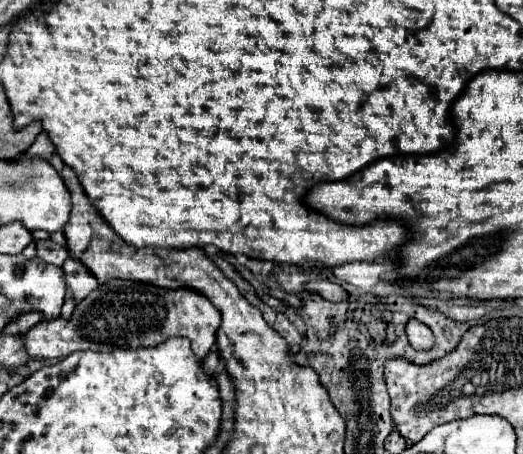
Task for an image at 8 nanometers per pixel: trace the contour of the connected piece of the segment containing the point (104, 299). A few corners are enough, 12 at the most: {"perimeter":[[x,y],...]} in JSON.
{"perimeter":[[112,279],[72,319],[26,335],[32,359],[188,337],[202,361],[220,313],[190,289]]}

